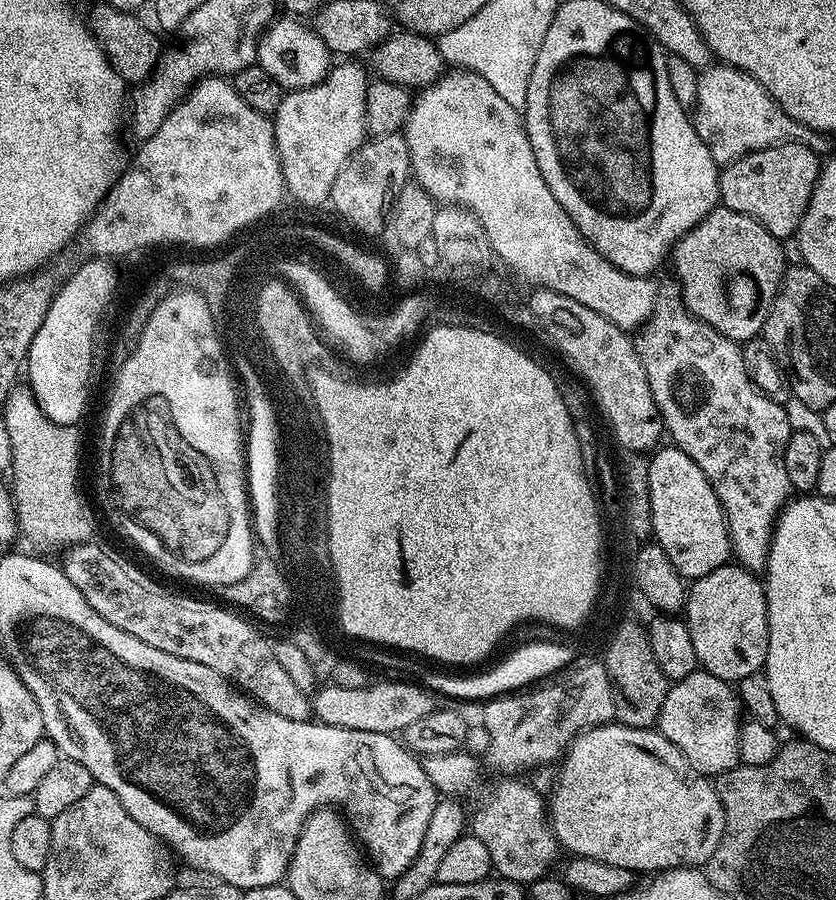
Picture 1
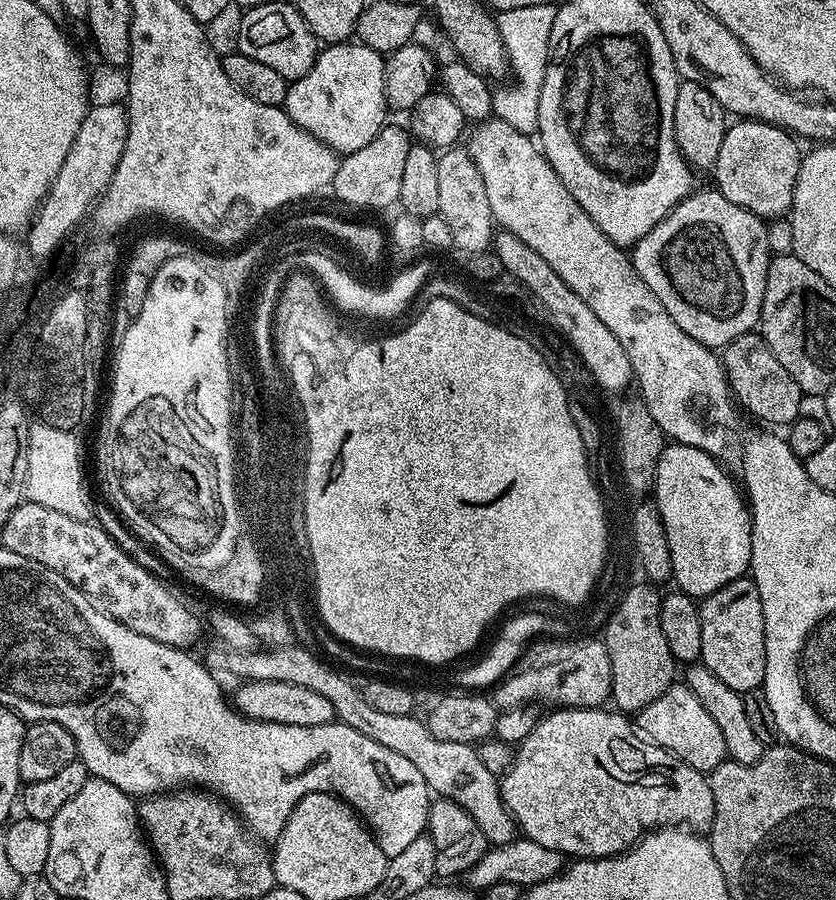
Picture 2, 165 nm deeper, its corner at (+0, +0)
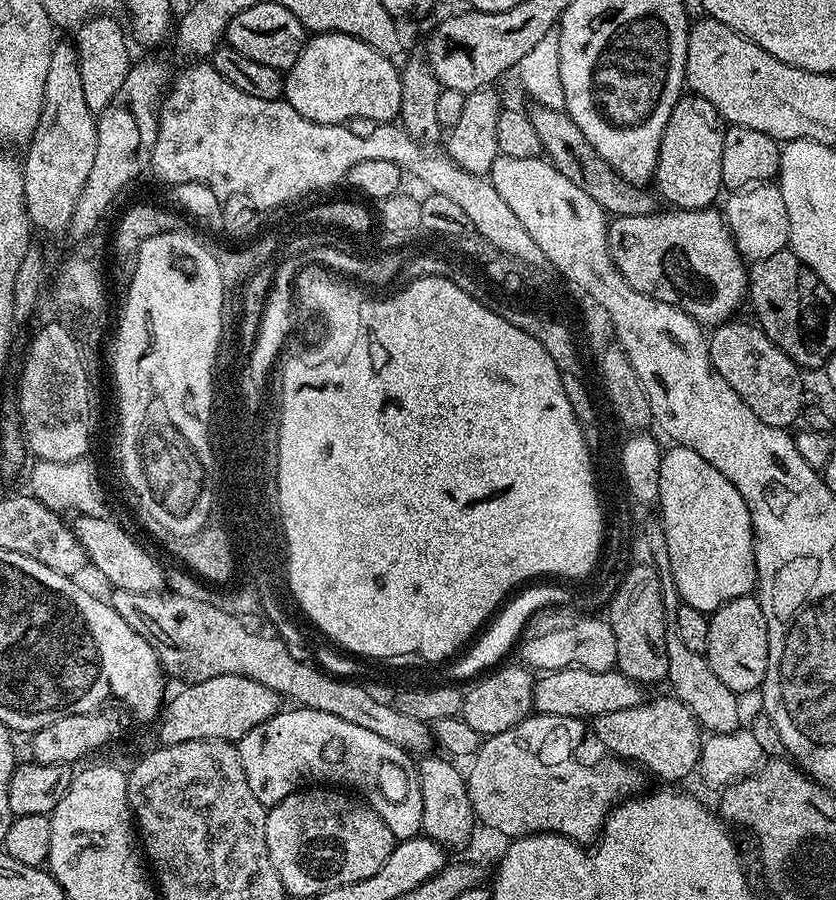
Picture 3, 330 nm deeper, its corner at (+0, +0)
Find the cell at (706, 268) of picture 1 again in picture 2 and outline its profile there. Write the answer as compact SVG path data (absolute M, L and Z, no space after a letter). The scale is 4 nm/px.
M693 191L681 204L672 209L672 213L650 234L646 234L631 249L630 259L634 270L650 286L654 298L662 306L666 306L666 314L694 342L704 344L713 350L722 350L734 338L753 331L760 323L762 298L766 294L766 278L768 267L772 261L773 253L768 245L768 224L755 216L750 210L742 210L742 206L734 206L730 198L720 192Z

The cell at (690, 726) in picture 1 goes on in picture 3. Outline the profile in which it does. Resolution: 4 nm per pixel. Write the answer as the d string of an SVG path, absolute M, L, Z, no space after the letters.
M671 694L649 699L630 710L614 710L595 717L596 736L613 757L639 766L645 773L653 772L664 780L684 780L697 771L700 762L702 729L688 707Z

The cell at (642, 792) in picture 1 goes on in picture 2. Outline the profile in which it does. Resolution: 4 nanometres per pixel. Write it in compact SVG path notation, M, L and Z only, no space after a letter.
M603 707L599 708L556 708L548 717L537 719L534 730L526 734L526 738L515 749L512 757L512 765L504 773L500 780L500 797L504 800L504 806L512 816L515 827L520 828L527 839L538 842L538 846L546 846L550 850L558 850L568 858L587 858L589 860L600 860L603 856L618 856L622 852L628 851L646 830L667 828L669 826L683 826L688 830L708 830L711 829L714 818L714 794L709 777L705 773L694 770L686 762L682 762L672 752L665 748L658 747L644 739L636 731L633 721L627 715L619 711L604 712Z

